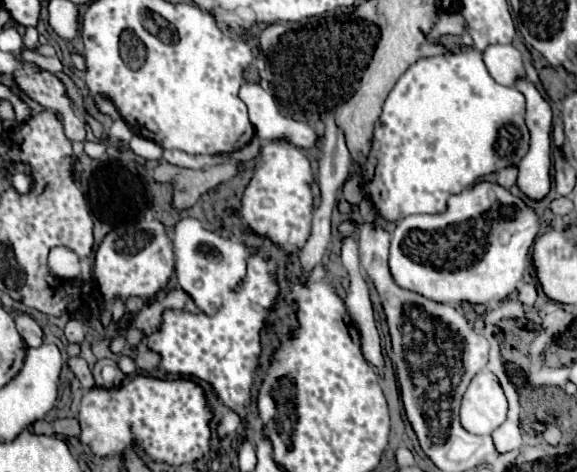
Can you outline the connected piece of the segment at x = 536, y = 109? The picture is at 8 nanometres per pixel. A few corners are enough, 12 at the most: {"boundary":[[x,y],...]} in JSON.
{"boundary":[[526,79],[516,89],[526,97],[530,149],[518,187],[542,199],[550,191],[552,111]]}

